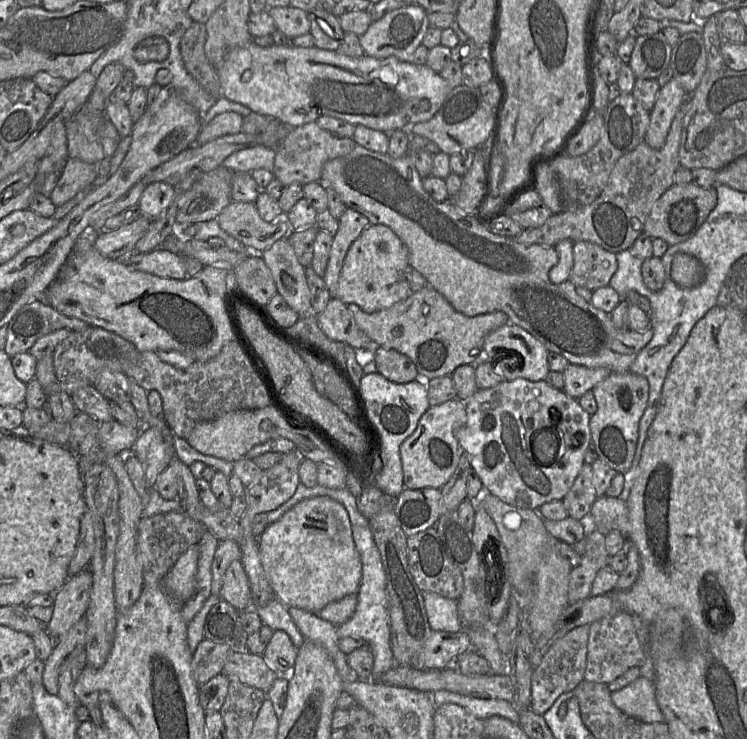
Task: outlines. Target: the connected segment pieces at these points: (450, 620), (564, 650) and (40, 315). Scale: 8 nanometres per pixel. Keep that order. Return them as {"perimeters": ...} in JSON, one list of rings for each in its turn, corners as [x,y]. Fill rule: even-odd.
{"perimeters":[[[[422,592],[428,623],[434,631],[458,632],[463,630],[456,599],[449,599],[434,592]]],[[[589,624],[573,628],[549,646],[540,664],[533,669],[531,709],[535,713],[543,716],[561,694],[574,690],[584,680],[589,633]]],[[[38,299],[22,307],[8,322],[4,351],[13,357],[28,352],[39,338],[51,332],[63,328],[82,331],[88,327],[86,322],[67,317]]]]}

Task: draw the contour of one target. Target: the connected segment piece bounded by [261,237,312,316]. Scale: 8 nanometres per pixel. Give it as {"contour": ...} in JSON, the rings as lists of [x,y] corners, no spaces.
{"contour":[[[287,237],[277,240],[261,256],[270,269],[277,293],[300,316],[312,312],[305,267],[298,261]]]}

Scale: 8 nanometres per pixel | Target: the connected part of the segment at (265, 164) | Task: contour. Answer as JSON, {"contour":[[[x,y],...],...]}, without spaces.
{"contour":[[[255,145],[236,151],[225,158],[221,166],[236,173],[251,173],[256,169],[272,171],[274,167],[275,148]]]}

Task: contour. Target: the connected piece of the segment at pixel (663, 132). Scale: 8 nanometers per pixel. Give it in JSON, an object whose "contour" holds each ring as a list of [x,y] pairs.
{"contour":[[[673,77],[662,86],[650,113],[650,122],[645,135],[645,142],[653,149],[661,149],[666,141],[671,123],[688,100],[688,94]]]}

